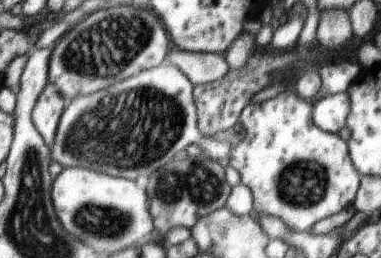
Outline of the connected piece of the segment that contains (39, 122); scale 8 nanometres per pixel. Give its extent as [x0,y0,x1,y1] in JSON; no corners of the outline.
[33,83,67,148]

